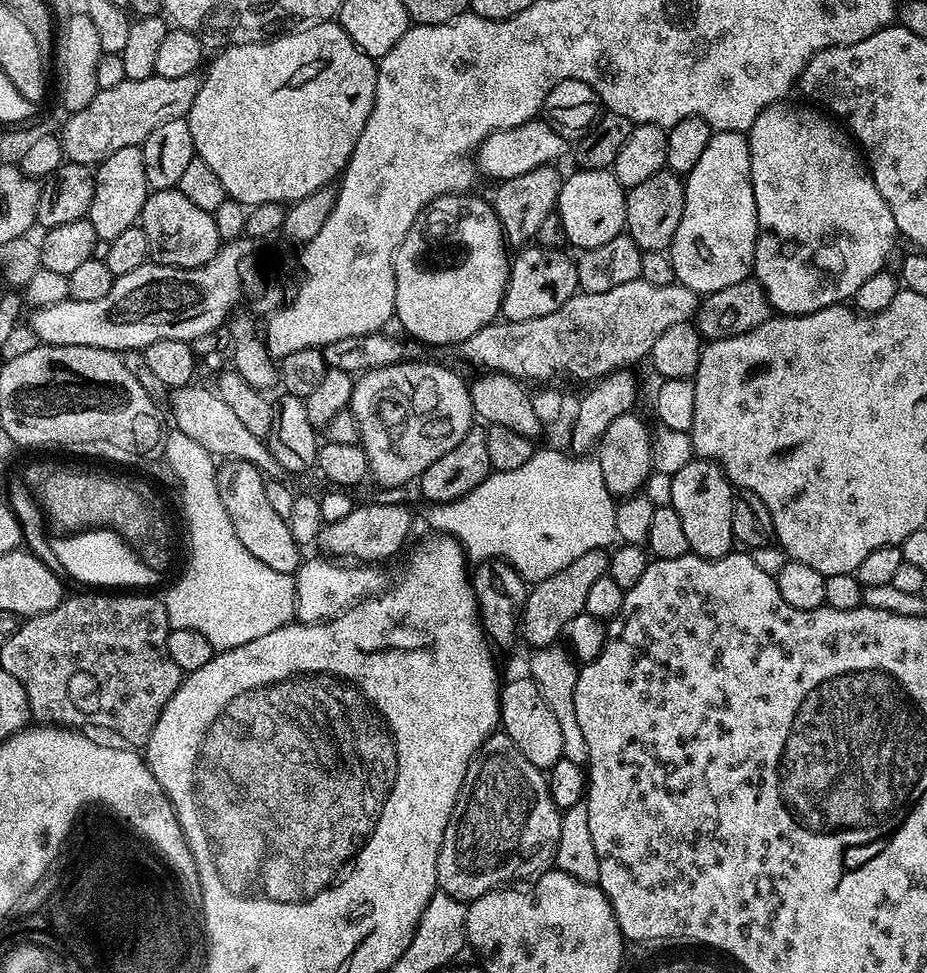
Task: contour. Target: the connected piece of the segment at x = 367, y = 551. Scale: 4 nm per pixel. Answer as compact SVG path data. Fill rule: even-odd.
M357 503L350 514L346 514L346 518L324 525L324 529L320 531L318 548L324 551L321 553L332 558L374 566L380 562L378 560L390 559L407 542L411 532L412 512L406 505Z

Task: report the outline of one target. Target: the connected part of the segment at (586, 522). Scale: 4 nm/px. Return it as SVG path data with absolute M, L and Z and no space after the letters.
M556 448L533 451L532 457L518 470L491 471L470 494L450 504L432 504L428 512L429 529L456 537L469 561L504 560L529 582L545 580L558 570L566 570L570 562L599 548L608 550L617 543L614 514L617 501L606 490L600 461L588 454L569 454Z

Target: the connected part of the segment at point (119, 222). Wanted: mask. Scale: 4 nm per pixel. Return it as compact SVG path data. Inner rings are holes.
M122 146L122 150L114 150L114 154L100 161L94 175L94 202L90 202L86 218L94 226L97 240L110 241L141 219L144 203L149 196L146 170L142 166L142 147Z

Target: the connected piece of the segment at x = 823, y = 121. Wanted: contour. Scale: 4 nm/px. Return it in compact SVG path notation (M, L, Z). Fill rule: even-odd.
M788 103L771 104L762 110L746 135L750 146L754 206L760 227L756 233L754 279L766 290L773 313L797 316L851 301L862 282L885 271L887 264L884 263L896 248L898 233L894 214L890 214L886 198L878 194L878 186L853 137L823 111L815 112L812 109L815 107L799 108Z

